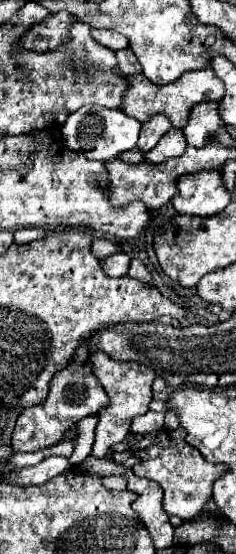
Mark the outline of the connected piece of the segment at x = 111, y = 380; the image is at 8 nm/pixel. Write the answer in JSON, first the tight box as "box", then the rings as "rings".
{"box":[91,353,155,459],"rings":[[[93,353],[91,355],[93,363],[93,373],[105,387],[109,395],[109,407],[99,413],[99,423],[97,423],[97,433],[95,433],[95,443],[93,443],[93,455],[97,459],[103,459],[109,451],[111,445],[119,443],[123,437],[129,435],[129,421],[135,415],[143,415],[149,411],[149,401],[151,401],[151,383],[155,379],[153,369],[141,365],[141,363],[127,363],[127,361],[113,361],[105,353]]]}

